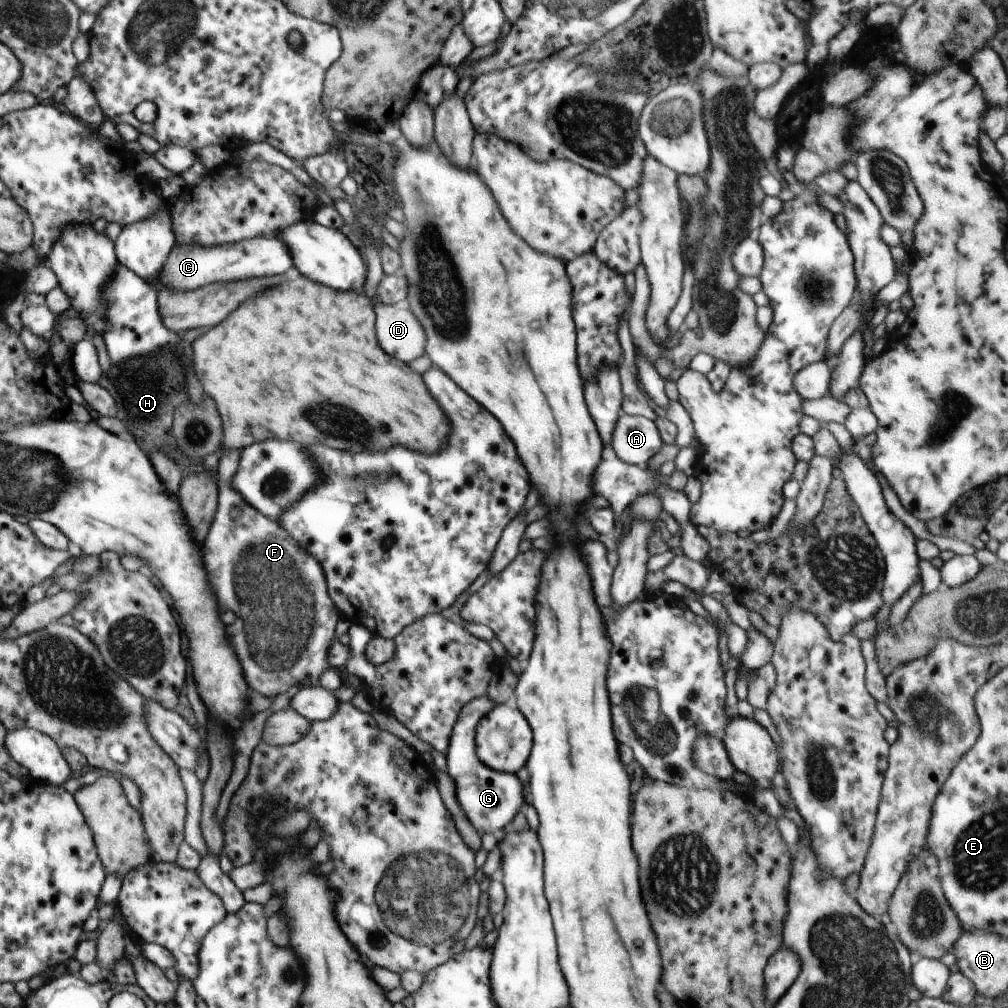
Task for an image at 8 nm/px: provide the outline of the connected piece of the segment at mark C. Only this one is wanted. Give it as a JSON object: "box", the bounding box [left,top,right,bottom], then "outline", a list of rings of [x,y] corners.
{"box":[162,236,293,291],"outline":[[[276,236],[275,238],[254,237],[216,247],[200,247],[196,243],[175,245],[163,266],[162,287],[171,291],[193,291],[214,283],[229,283],[250,278],[264,278],[284,274],[293,266],[291,252]]]}

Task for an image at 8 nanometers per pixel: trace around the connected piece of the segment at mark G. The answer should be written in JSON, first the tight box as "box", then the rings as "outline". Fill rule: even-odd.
{"box":[445,695,524,836],"outline":[[[486,695],[476,697],[473,701],[467,702],[461,708],[458,720],[454,725],[449,747],[445,758],[447,769],[455,784],[455,795],[457,796],[461,810],[465,812],[472,826],[476,828],[480,836],[490,833],[498,836],[500,831],[508,828],[511,821],[522,806],[524,800],[524,784],[516,773],[503,773],[491,769],[488,765],[482,764],[477,757],[475,749],[475,730],[478,722],[482,720],[496,705]]]}

